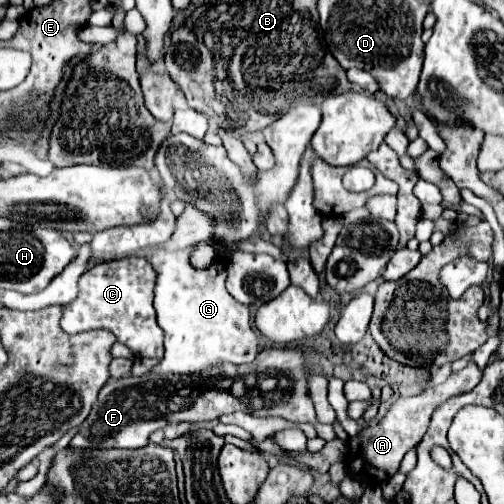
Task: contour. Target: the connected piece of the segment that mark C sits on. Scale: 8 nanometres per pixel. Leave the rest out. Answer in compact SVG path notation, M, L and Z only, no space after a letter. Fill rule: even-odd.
M124 257L124 259L116 259L110 263L100 263L94 265L92 269L88 269L82 277L80 277L80 295L76 301L68 303L64 307L64 315L62 315L62 329L66 333L80 333L86 329L110 329L116 339L120 343L124 343L126 347L130 347L132 351L140 351L144 357L156 357L160 359L164 353L164 333L156 323L156 313L152 307L152 299L154 299L154 269L150 269L148 261L144 261L142 257Z

